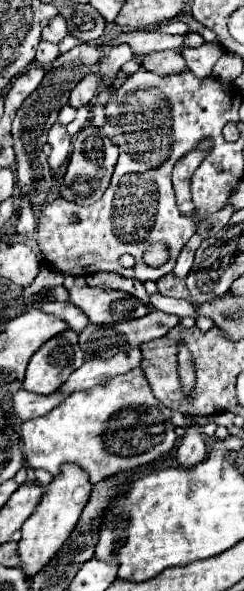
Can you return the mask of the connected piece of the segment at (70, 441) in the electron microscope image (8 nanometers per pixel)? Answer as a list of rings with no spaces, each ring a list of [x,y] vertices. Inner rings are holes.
[[[139,367],[87,391],[77,391],[49,415],[25,421],[21,435],[29,467],[59,475],[63,463],[77,463],[91,475],[91,483],[99,483],[123,469],[151,465],[175,445],[171,411],[155,399]]]

